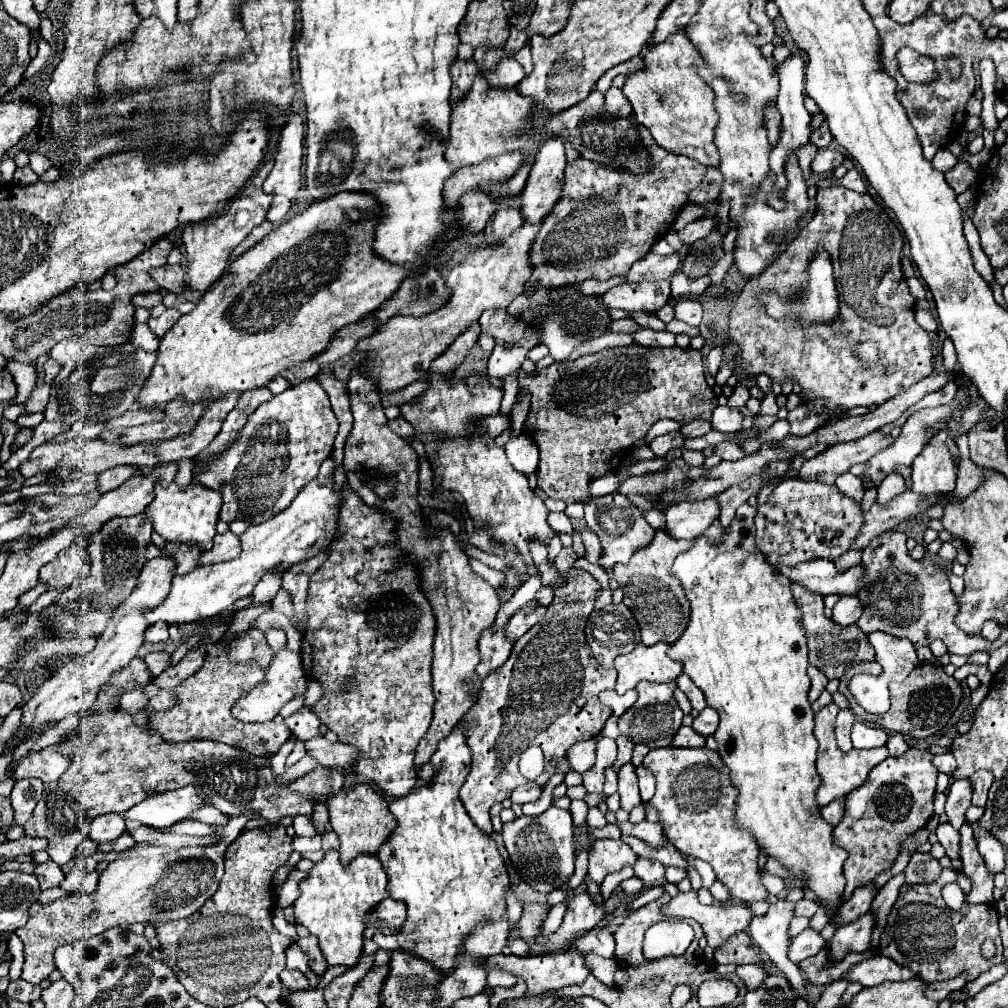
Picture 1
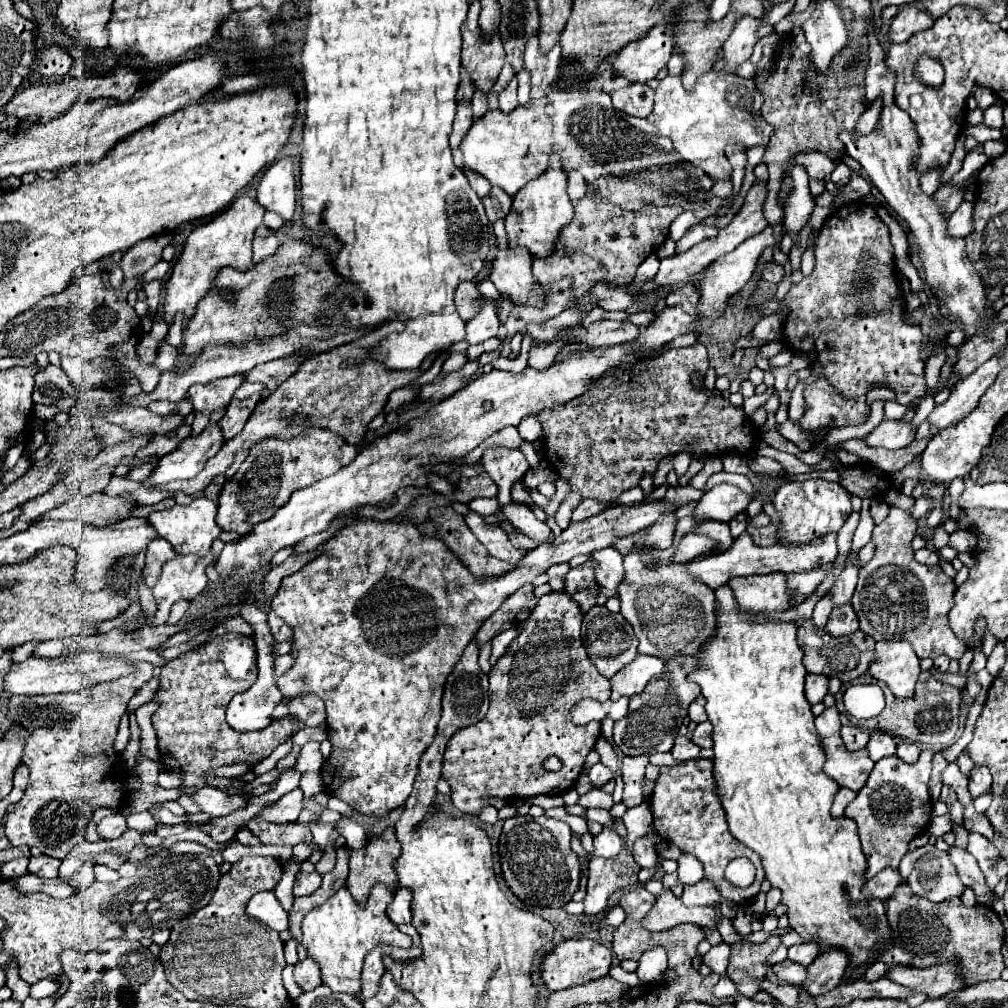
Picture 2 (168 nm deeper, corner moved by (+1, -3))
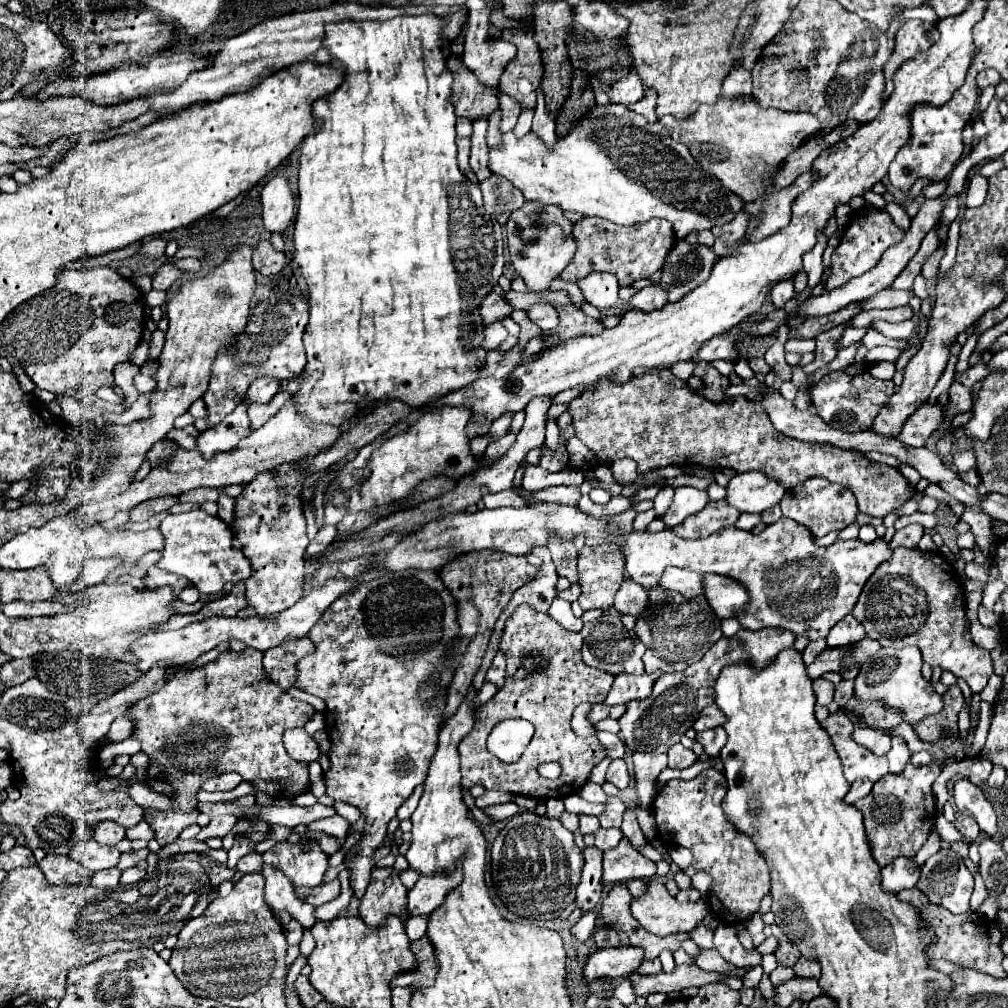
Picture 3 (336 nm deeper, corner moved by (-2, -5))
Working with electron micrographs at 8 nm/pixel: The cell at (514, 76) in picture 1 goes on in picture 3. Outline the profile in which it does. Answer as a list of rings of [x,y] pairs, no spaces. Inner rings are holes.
[[[500,93],[500,95],[498,95],[498,101],[500,101],[500,111],[502,111],[500,131],[502,131],[502,133],[512,131],[512,127],[516,125],[518,115],[520,115],[520,111],[522,111],[522,107],[520,107],[514,99],[506,97],[506,93]]]

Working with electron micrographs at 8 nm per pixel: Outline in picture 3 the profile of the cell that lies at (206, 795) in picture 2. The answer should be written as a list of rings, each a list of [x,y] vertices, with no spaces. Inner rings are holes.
[[[316,803],[312,807],[296,807],[296,805],[260,807],[260,805],[254,805],[250,809],[250,813],[258,813],[258,819],[264,819],[268,823],[280,823],[280,825],[286,825],[290,829],[336,815],[334,807],[324,807],[320,803]]]

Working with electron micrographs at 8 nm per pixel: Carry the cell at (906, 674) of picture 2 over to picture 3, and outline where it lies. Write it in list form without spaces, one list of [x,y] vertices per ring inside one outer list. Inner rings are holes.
[[[882,647],[874,657],[862,663],[858,677],[854,679],[854,697],[864,703],[878,701],[884,707],[900,709],[904,721],[916,725],[922,717],[930,717],[942,711],[942,695],[938,695],[930,681],[926,681],[920,673],[922,669],[922,655],[918,647],[904,647],[904,649],[888,649]]]

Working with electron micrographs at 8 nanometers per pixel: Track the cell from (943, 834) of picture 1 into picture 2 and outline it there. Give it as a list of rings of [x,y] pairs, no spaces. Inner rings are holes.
[[[955,845],[949,847],[947,853],[949,853],[951,863],[957,867],[957,873],[961,877],[961,881],[975,891],[977,901],[983,903],[983,905],[993,905],[993,901],[997,901],[997,897],[987,893],[987,887],[985,887],[985,881],[983,881],[983,873],[979,871],[977,861],[965,849],[959,849]]]

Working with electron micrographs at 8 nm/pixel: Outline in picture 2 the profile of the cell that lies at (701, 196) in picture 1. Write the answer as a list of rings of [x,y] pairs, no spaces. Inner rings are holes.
[[[719,179],[719,181],[713,181],[713,183],[715,183],[713,191],[715,191],[715,195],[719,195],[719,199],[727,199],[731,195],[733,185],[731,185],[729,179]]]

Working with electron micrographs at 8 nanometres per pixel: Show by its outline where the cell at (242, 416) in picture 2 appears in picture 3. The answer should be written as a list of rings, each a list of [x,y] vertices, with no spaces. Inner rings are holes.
[[[278,391],[268,403],[264,403],[264,405],[260,405],[260,403],[250,405],[250,407],[248,407],[248,417],[250,417],[250,421],[252,421],[252,429],[262,427],[270,417],[274,417],[274,415],[280,411],[280,407],[282,407],[290,397],[292,397],[292,395],[286,393],[286,391]]]

